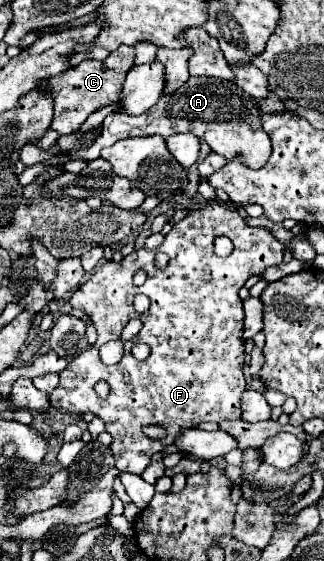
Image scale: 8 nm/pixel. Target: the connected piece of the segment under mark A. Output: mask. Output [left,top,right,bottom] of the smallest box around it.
[70,78,272,168]

